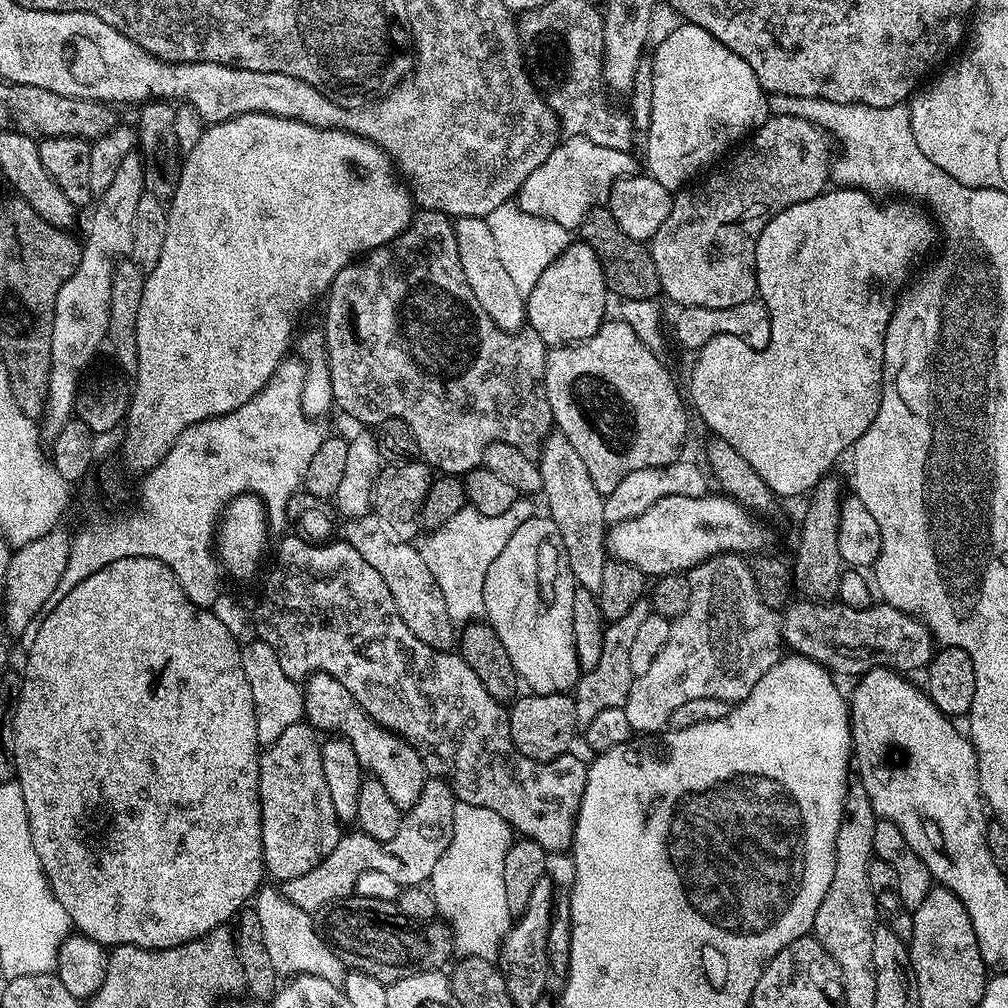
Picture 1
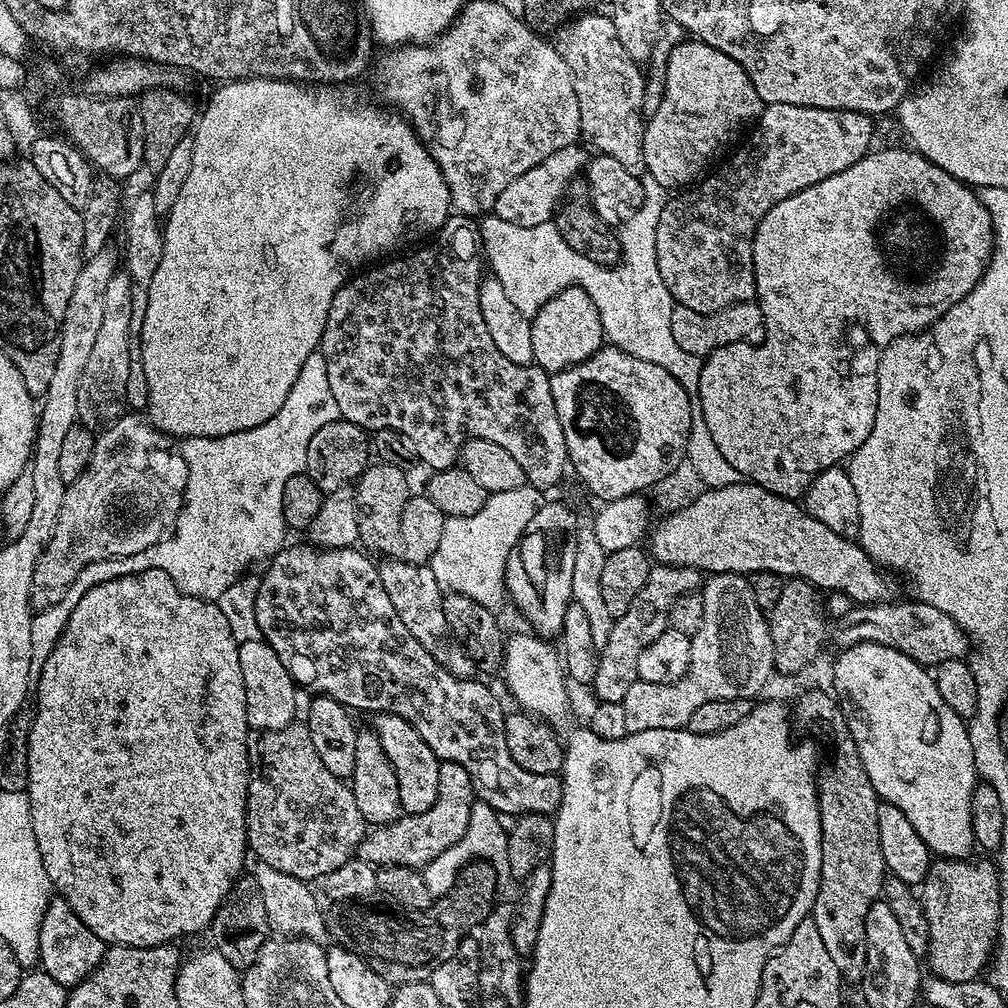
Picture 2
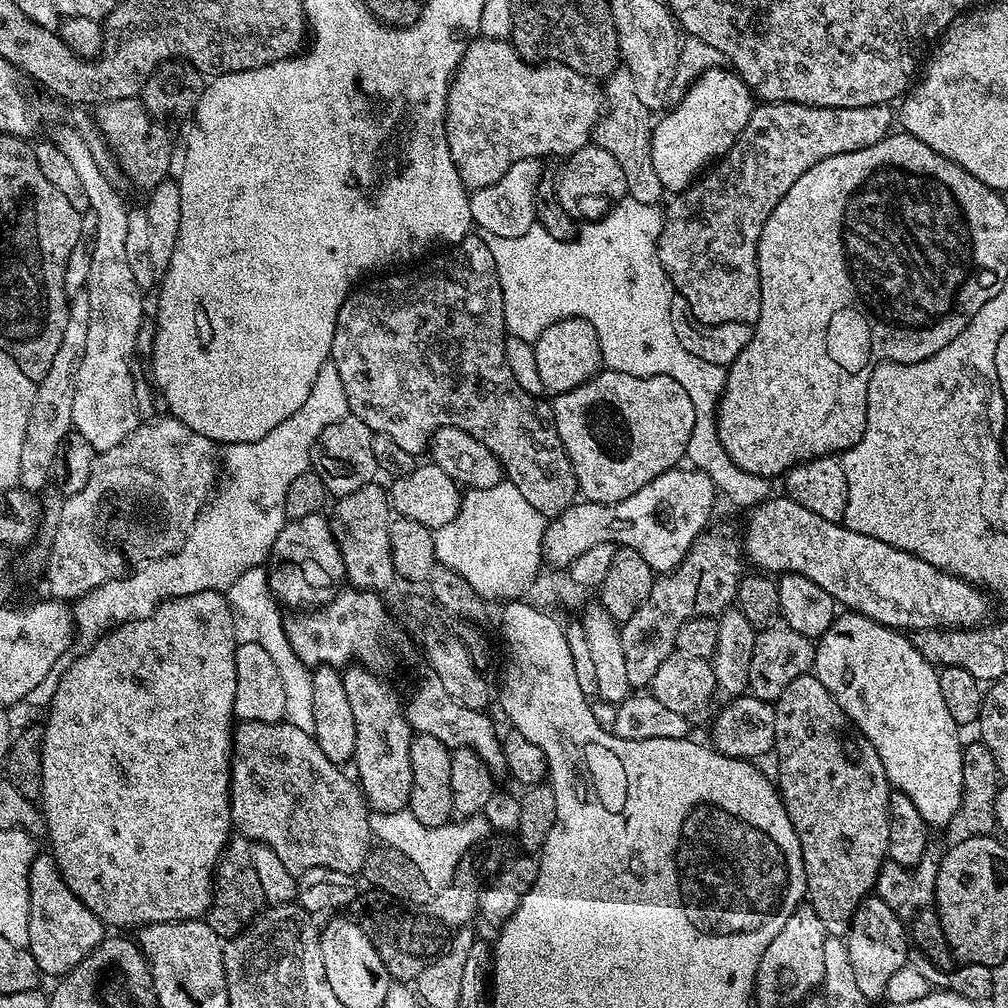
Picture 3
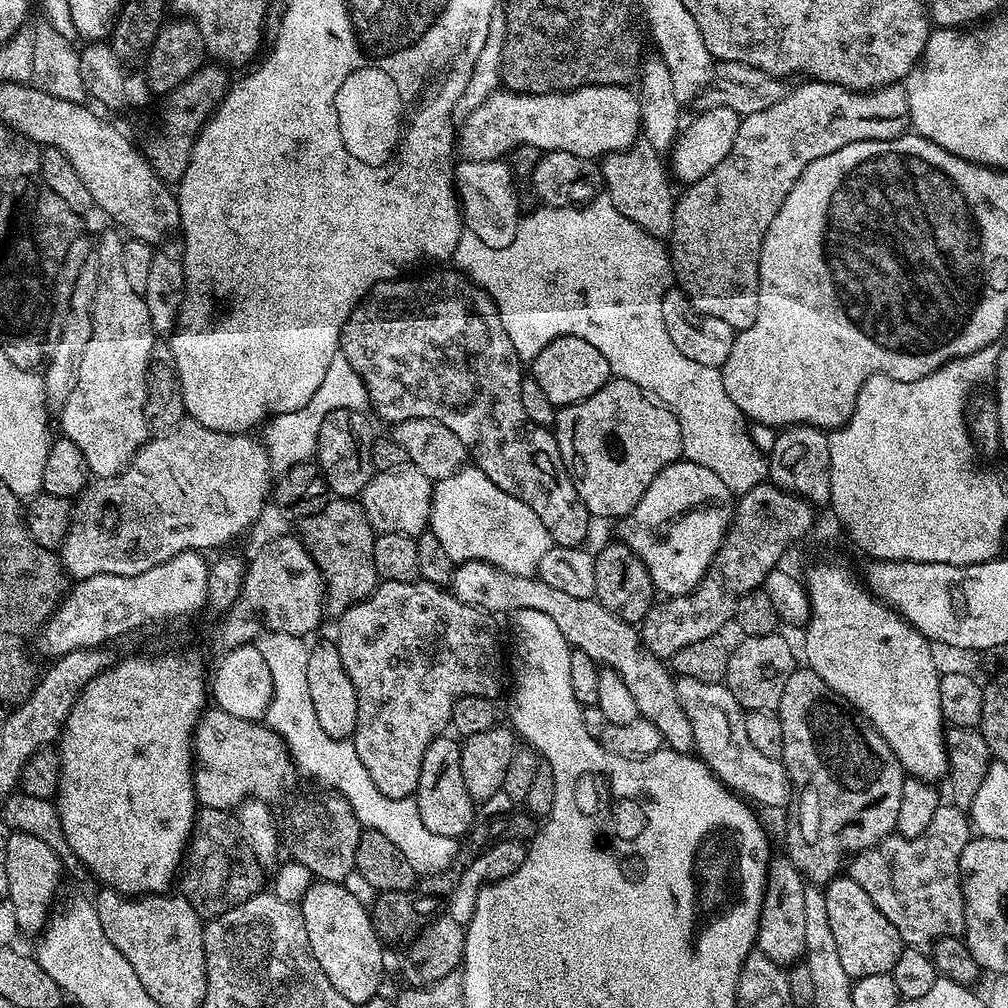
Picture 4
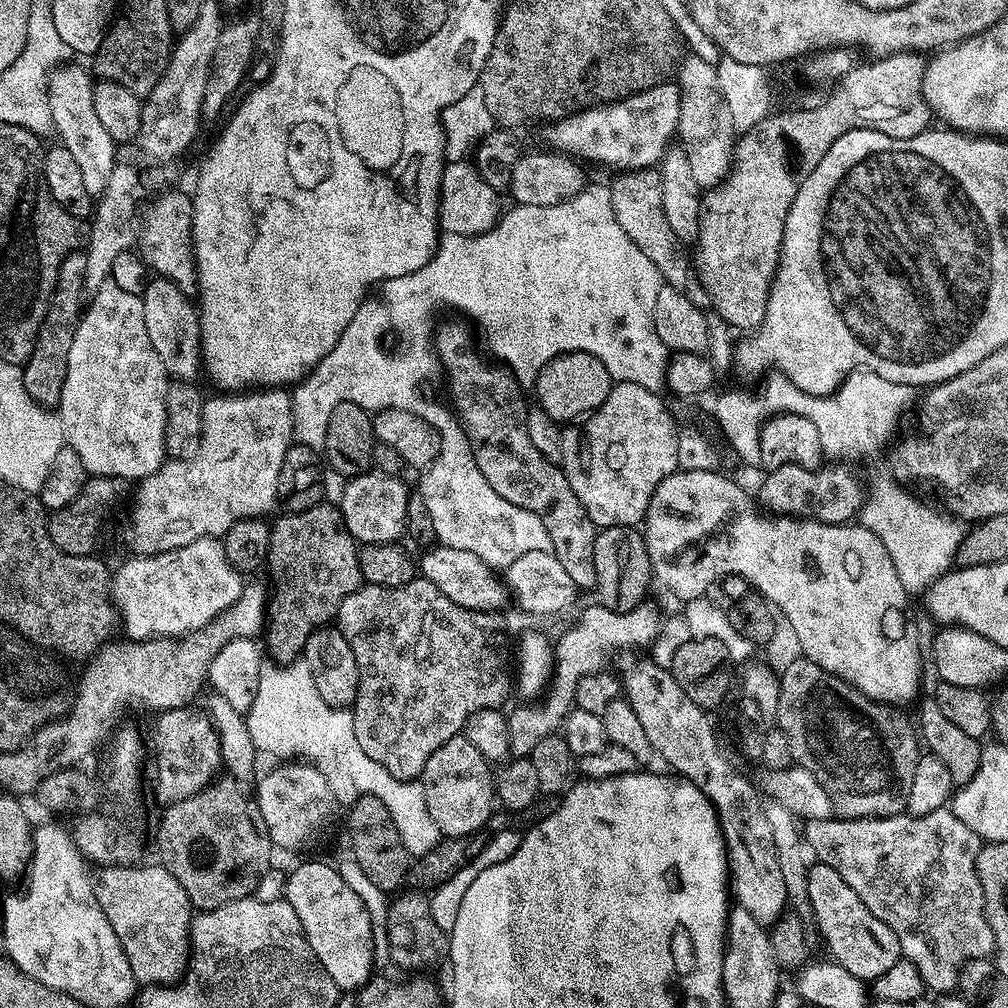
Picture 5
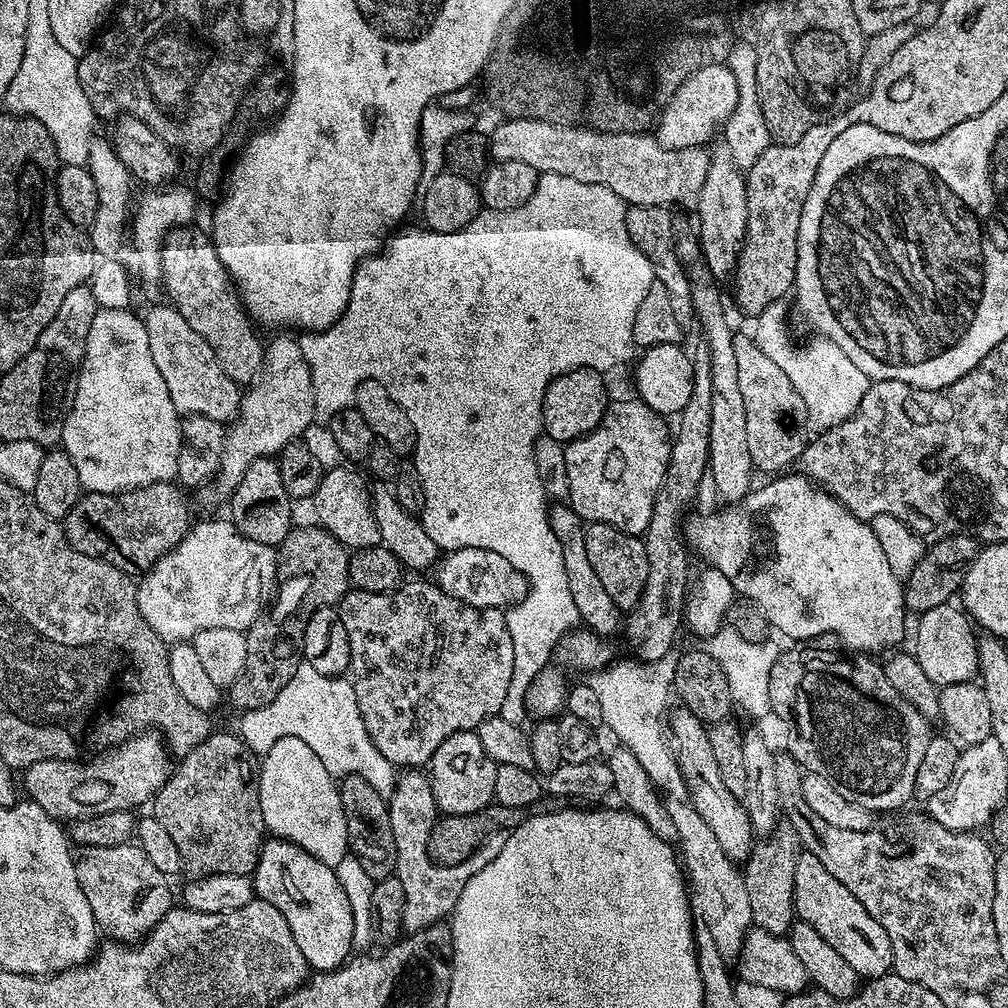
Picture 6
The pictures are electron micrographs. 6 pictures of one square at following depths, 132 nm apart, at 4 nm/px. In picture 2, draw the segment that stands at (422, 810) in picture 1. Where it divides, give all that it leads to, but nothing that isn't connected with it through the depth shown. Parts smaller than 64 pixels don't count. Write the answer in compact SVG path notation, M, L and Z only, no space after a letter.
M441 760L438 770L438 798L430 810L420 816L401 815L392 824L377 827L373 834L365 835L358 849L359 859L373 866L406 866L407 868L423 869L438 854L450 850L462 834L466 834L466 826L470 826L470 810L477 802L476 791L470 782L470 774L458 762Z

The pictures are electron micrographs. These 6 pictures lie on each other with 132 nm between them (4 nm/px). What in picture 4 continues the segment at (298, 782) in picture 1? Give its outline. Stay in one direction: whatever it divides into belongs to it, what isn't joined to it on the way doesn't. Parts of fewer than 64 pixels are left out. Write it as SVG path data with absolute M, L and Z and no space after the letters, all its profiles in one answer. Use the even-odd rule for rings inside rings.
M212 706L201 716L196 723L194 737L194 767L192 769L192 781L196 787L197 801L205 809L221 814L228 814L239 809L245 800L267 800L269 804L276 806L288 792L292 784L292 772L294 765L292 757L288 754L288 745L263 723L254 720L234 718L234 714L226 714L221 708ZM324 794L328 796L324 796L321 800L308 800L304 805L301 806L297 812L292 812L288 816L288 836L286 832L286 848L288 848L292 853L290 853L291 859L296 860L302 866L306 866L312 873L314 873L317 877L323 878L325 880L330 880L333 882L342 882L345 880L351 872L356 871L356 855L358 854L358 838L360 837L360 833L362 831L360 823L358 822L358 818L354 818L354 810L350 810L350 806L345 802L343 796L339 794Z

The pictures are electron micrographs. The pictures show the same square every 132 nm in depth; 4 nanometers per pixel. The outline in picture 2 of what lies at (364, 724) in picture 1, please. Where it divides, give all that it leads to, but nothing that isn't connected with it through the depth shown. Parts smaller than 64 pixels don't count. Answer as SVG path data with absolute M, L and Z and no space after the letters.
M377 712L371 717L370 727L378 734L378 742L382 742L382 750L386 750L386 758L390 758L390 766L394 766L394 774L398 774L398 790L400 791L400 807L407 815L420 816L438 798L438 770L441 760L426 746L422 734L406 722L406 718L398 718L398 714Z

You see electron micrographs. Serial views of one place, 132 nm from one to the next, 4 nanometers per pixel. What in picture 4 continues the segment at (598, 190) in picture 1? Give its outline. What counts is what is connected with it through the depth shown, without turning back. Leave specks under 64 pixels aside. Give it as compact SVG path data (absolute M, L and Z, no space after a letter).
M503 159L466 160L455 165L456 199L460 205L462 224L474 233L486 246L505 248L516 236L516 227L522 219L520 200L516 197L516 180L512 168Z

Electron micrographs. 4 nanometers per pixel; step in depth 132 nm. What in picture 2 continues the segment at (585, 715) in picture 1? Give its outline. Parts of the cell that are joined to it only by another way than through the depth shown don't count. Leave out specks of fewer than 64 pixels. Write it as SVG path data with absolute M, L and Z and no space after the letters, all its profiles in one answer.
M656 564L653 567L646 586L642 586L642 590L638 590L638 598L630 602L630 610L613 619L610 638L606 640L606 646L600 649L598 674L594 674L594 682L590 685L591 691L596 691L597 701L623 704L626 690L630 690L630 686L634 686L634 682L640 679L638 654L642 654L647 644L654 642L658 634L668 629L668 611L672 603L687 592L696 592L701 584L702 574L697 568L669 564Z

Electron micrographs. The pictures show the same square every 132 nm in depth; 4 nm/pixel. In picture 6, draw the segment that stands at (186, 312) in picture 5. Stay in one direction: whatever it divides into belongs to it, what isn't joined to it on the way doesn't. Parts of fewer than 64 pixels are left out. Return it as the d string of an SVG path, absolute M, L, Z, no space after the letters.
M163 303L143 313L142 319L146 335L150 337L150 355L166 382L166 390L170 390L170 402L174 402L181 417L201 416L221 422L231 421L240 406L241 385L226 374L214 350L210 350L210 342L196 333L171 303Z

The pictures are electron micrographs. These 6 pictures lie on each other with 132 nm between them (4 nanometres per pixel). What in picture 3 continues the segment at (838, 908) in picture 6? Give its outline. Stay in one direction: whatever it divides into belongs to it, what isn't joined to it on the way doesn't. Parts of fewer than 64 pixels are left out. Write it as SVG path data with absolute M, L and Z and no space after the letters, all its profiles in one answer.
M869 894L854 914L846 943L850 950L850 967L854 970L858 987L870 1002L876 1002L876 999L879 1001L890 978L909 963L910 936L905 921L893 908L886 906L879 896Z

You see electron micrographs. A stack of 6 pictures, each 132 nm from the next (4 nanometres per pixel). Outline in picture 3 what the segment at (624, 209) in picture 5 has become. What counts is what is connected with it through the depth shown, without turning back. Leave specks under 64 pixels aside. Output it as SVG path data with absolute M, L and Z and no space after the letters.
M620 66L616 71L611 72L603 81L602 96L606 101L606 107L603 109L600 119L596 121L596 128L592 131L592 140L602 150L610 150L610 154L614 154L618 166L622 166L622 174L626 174L627 195L631 199L643 204L659 205L661 203L660 196L663 197L665 191L662 182L658 182L658 173L654 171L652 165L654 116L649 108L642 106L642 102L638 102L638 93L634 90L634 78L630 78L630 70Z

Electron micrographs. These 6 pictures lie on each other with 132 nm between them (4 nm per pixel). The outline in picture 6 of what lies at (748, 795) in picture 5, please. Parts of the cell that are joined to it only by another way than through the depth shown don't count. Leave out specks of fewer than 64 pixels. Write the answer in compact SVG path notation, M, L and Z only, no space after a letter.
M677 707L677 712L670 716L670 739L674 745L676 761L682 770L682 778L688 787L688 800L692 807L702 814L706 826L714 830L714 838L718 838L722 850L734 861L747 860L754 843L752 823L746 814L741 797L730 794L722 782L722 774L718 771L718 762L710 750L708 728L704 721L689 712L687 708Z

